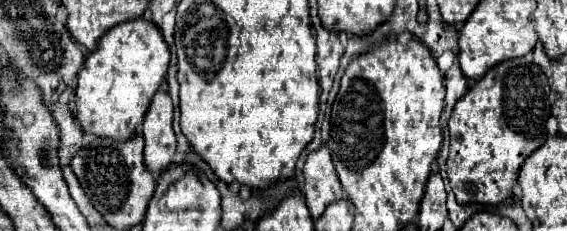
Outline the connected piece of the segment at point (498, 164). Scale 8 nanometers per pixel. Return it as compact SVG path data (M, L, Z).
M528 54L496 64L458 100L448 122L450 158L446 172L460 204L498 204L512 194L520 166L548 136L548 96L548 78Z

